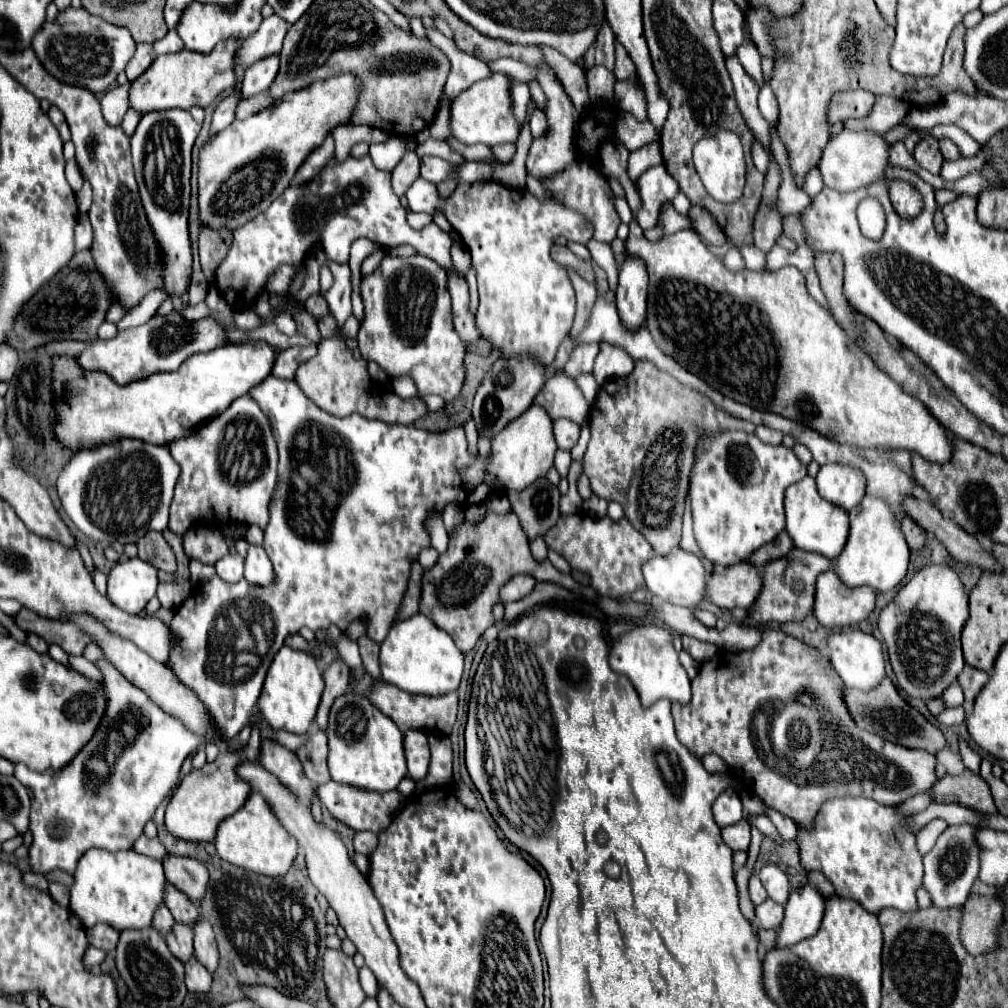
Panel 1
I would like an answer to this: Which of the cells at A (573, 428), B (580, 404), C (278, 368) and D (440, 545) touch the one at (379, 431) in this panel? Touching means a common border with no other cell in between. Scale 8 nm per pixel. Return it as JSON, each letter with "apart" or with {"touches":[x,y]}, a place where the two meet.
{"A":{"touches":[553,434]},"B":{"touches":[544,409]},"C":{"touches":[281,377]},"D":{"touches":[426,528]}}

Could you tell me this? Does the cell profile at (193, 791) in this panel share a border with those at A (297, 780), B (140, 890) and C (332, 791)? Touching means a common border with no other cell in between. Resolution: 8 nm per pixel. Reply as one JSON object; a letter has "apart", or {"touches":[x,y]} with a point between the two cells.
{"A":{"touches":[258,749]},"B":"apart","C":"apart"}

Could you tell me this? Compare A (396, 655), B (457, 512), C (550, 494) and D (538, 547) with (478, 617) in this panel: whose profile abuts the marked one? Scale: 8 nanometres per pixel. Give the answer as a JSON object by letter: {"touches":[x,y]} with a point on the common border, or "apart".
{"A":{"touches":[442,630]},"B":{"touches":[457,524]},"C":{"touches":[521,523]},"D":{"touches":[531,552]}}

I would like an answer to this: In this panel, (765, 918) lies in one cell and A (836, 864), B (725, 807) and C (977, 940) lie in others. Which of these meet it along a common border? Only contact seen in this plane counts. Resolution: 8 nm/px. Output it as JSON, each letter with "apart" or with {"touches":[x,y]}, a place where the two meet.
{"A":"apart","B":"apart","C":"apart"}

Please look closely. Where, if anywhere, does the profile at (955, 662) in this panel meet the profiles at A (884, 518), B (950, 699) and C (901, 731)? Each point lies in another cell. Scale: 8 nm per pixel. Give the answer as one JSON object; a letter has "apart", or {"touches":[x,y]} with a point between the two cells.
{"A":{"touches":[899,585]},"B":{"touches":[948,687]},"C":{"touches":[899,689]}}

